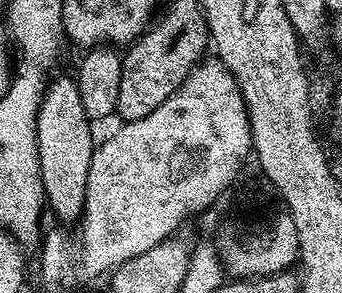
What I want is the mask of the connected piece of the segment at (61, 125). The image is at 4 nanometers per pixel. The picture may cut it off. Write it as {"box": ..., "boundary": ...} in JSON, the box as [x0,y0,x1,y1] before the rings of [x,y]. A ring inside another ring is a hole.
{"box":[37,75,95,224],"boundary":[[[61,75],[45,88],[41,108],[37,114],[37,152],[39,173],[45,190],[48,210],[54,211],[65,223],[76,224],[85,213],[87,197],[87,169],[95,146],[94,124],[83,109],[76,78]]]}

